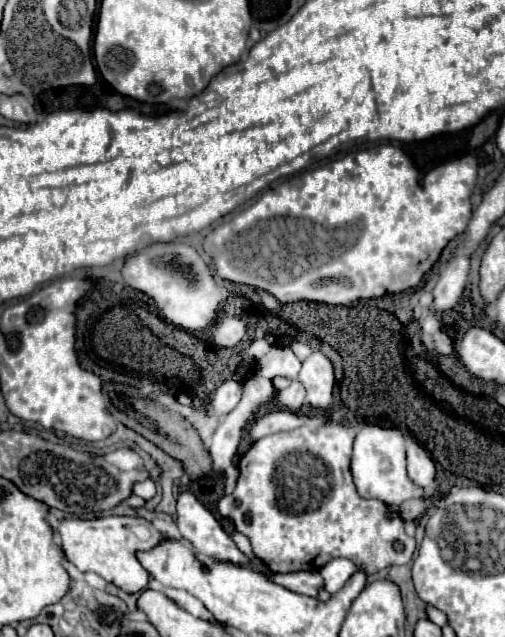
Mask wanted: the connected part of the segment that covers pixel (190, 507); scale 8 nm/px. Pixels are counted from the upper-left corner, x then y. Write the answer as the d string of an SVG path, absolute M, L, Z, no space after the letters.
M188 491L180 493L178 497L178 529L180 535L188 543L192 543L192 547L204 559L232 561L238 565L250 563L246 555L238 551L238 547L214 519L214 515Z

